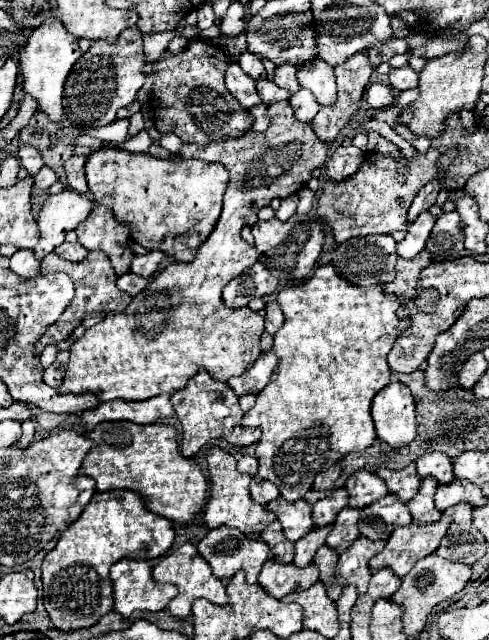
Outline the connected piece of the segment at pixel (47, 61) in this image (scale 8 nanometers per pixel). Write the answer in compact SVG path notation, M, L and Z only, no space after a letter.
M46 18L38 28L32 30L26 46L20 52L20 74L24 82L24 92L38 100L38 110L46 112L52 122L62 118L62 90L66 76L70 74L72 66L84 52L78 46L78 38L74 38L56 18Z

